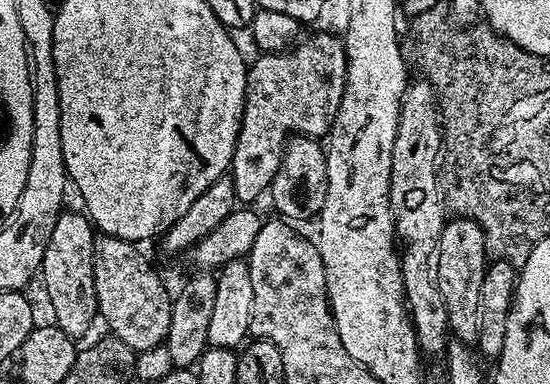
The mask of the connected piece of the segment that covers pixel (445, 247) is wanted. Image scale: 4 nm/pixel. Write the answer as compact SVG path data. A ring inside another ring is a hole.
M453 222L445 224L438 243L438 291L442 291L442 303L446 303L451 336L463 345L475 346L478 339L478 294L482 292L482 279L490 264L489 242L473 222Z

